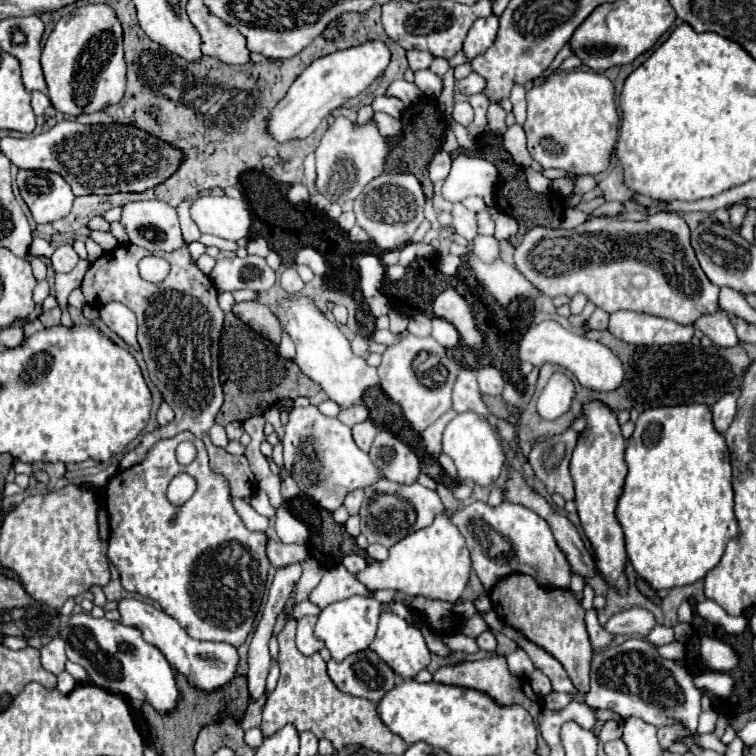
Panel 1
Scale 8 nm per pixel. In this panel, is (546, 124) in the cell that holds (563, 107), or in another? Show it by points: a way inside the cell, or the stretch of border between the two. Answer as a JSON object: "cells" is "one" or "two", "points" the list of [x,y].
{"cells":"one","points":[[559,120]]}

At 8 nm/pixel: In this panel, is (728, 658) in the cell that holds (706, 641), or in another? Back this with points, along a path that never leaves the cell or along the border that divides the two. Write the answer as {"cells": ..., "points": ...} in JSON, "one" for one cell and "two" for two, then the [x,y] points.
{"cells":"one","points":[[718,648]]}

